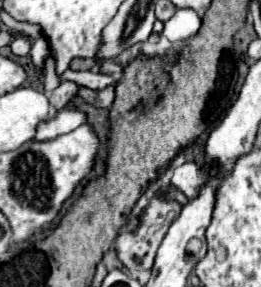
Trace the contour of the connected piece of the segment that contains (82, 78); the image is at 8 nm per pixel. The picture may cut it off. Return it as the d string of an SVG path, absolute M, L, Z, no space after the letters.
M66 70L64 72L64 80L72 80L76 84L80 84L80 86L94 88L94 90L102 90L102 88L114 84L112 76L100 74L100 72L74 72L74 70Z

